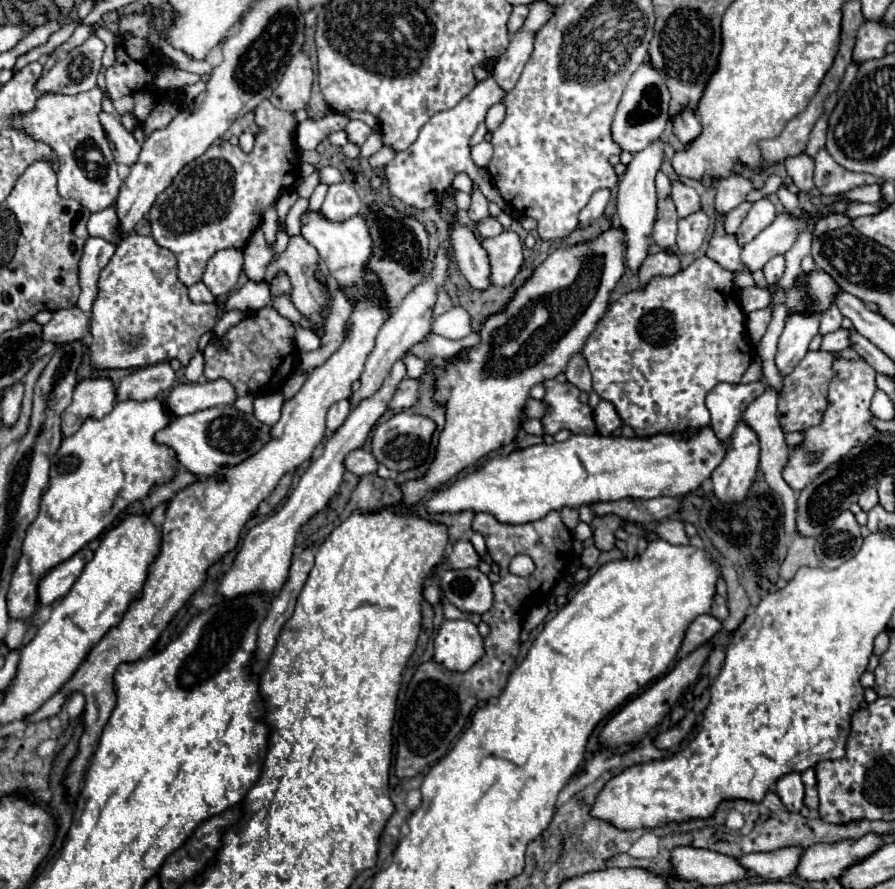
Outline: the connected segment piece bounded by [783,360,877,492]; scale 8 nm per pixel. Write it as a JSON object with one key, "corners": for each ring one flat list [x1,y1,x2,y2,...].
{"corners":[[837,360,835,372,837,376,829,384,829,396,827,396,829,406,827,412,823,414,821,424,805,432,805,442,791,452,789,464,783,472,785,482,795,492,803,490,819,472,823,472,823,468,827,468,827,464,837,462,855,444,865,444,875,434,875,428,869,424,869,420,873,418,873,414,869,412,869,402,875,392,875,376,877,376,875,370,863,360,857,362]]}

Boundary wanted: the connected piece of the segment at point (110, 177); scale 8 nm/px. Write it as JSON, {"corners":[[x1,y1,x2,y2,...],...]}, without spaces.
{"corners":[[99,88,75,96,47,94,37,100,33,112,15,116,13,120,17,128,27,130,31,136,47,142,53,148,59,162,57,166,59,194,63,198,75,198,89,212,101,212,113,206,121,186,121,178,117,174,117,162,113,158,107,132,99,120,101,98,103,92]]}

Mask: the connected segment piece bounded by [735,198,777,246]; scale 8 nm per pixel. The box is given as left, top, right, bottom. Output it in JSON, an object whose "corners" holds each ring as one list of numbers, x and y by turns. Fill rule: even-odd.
{"corners":[[767,198,757,200,735,234,735,236,739,236,739,244,745,246,747,242,751,242,763,228,767,228,775,220,775,216,777,216,775,206]]}

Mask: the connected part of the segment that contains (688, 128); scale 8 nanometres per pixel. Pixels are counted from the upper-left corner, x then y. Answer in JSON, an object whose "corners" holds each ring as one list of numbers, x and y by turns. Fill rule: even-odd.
{"corners":[[689,108,679,110,675,116,671,116,673,122,673,134,683,142,689,144,695,136,699,136,701,132,701,124,699,118,695,116,695,112,691,112]]}

